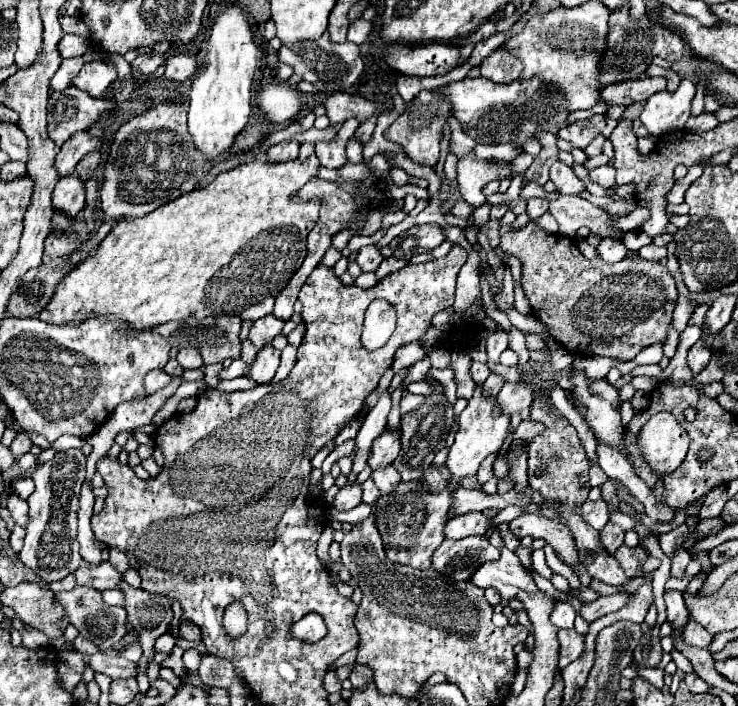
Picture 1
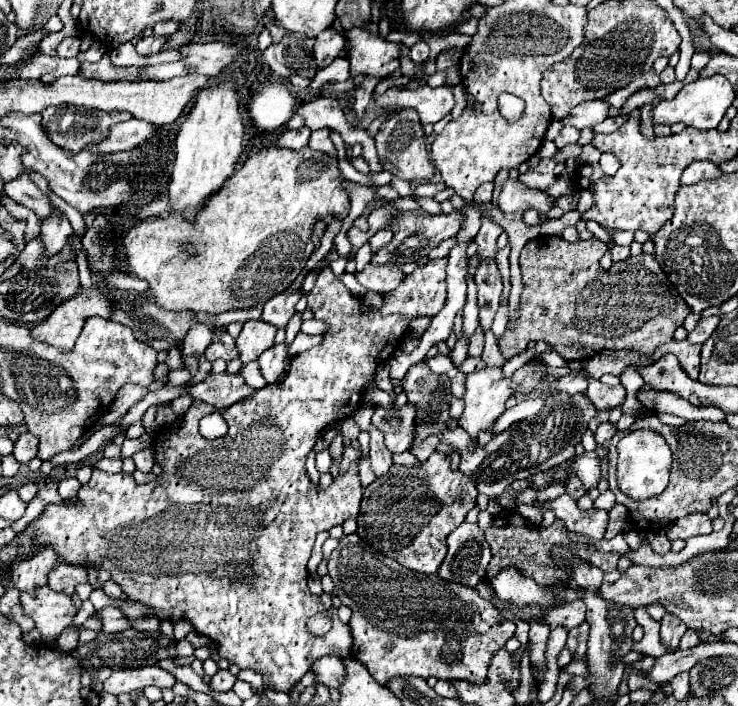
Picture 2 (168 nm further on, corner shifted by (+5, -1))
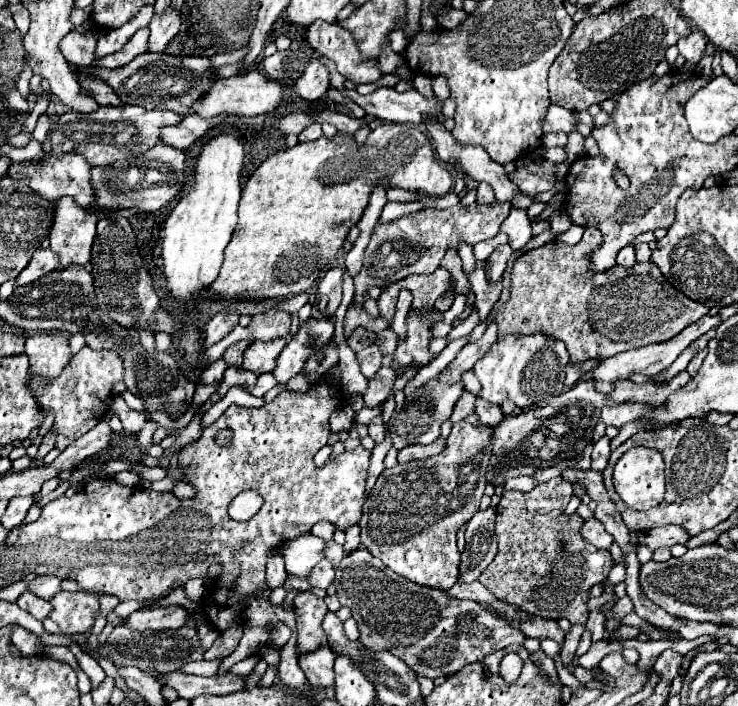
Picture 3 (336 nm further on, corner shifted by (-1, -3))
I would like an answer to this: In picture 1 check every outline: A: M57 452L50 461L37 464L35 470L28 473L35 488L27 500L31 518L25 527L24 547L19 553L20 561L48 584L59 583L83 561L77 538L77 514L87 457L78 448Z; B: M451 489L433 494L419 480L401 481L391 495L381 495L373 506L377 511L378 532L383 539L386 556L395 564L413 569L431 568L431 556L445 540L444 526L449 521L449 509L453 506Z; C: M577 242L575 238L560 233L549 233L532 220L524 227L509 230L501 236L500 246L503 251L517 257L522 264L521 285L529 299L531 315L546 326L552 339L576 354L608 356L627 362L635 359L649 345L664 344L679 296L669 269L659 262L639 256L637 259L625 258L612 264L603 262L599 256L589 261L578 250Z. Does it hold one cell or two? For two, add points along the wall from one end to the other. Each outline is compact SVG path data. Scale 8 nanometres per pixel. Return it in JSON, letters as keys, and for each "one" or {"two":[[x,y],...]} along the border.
{"A":"one","B":"one","C":"one"}

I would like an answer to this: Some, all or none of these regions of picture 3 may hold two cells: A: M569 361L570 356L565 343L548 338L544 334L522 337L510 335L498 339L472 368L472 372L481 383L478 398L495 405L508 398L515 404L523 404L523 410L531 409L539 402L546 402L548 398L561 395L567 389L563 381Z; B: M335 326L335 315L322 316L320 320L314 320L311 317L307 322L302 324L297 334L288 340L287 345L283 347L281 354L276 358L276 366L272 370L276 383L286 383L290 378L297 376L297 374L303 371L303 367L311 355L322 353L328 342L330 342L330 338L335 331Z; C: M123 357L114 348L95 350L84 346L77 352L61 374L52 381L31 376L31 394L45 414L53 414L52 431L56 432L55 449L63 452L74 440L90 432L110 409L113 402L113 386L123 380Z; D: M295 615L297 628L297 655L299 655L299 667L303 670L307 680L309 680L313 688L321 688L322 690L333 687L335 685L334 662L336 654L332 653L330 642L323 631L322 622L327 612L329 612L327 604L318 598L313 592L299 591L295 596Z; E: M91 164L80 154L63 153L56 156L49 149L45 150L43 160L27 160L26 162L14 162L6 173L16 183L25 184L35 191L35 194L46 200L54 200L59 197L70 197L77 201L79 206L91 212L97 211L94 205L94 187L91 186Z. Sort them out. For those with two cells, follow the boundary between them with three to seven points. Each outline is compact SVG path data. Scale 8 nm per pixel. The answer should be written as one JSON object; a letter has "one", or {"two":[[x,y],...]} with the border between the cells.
{"A":"one","B":"one","C":"one","D":{"two":[[329,647],[327,645],[318,646],[299,655]]},"E":"one"}

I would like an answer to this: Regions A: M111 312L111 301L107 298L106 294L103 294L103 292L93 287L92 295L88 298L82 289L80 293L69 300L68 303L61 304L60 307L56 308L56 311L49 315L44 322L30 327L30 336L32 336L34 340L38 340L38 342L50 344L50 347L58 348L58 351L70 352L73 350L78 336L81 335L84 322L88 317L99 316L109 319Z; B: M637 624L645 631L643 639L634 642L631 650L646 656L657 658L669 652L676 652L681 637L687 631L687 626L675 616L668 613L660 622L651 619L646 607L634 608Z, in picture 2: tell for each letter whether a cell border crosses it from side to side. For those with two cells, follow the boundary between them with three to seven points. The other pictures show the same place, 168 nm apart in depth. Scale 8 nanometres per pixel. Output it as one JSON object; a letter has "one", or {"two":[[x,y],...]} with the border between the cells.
{"A":"one","B":{"two":[[660,623],[660,642],[667,650]]}}

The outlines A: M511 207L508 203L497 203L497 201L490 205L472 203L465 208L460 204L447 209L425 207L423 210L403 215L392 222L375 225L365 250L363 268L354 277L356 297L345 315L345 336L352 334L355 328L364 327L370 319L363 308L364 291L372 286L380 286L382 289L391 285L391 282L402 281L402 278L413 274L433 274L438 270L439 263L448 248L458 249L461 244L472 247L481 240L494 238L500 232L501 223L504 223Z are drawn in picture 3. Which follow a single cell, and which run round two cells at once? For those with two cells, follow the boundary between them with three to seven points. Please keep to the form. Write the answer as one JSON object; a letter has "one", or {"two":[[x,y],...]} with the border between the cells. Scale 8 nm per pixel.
{"A":"one"}

